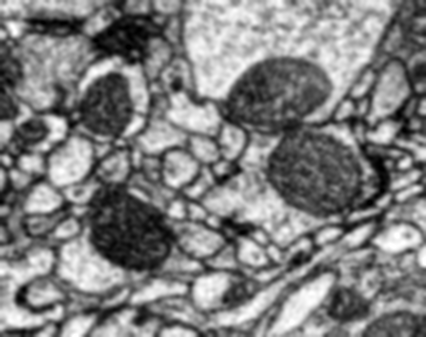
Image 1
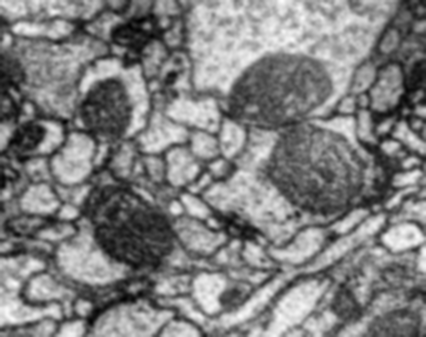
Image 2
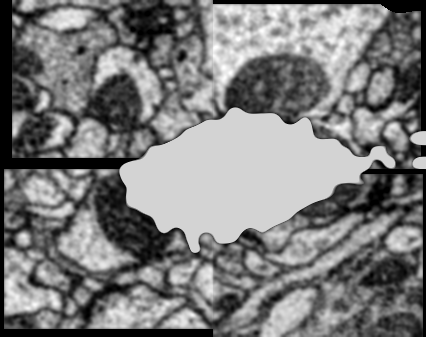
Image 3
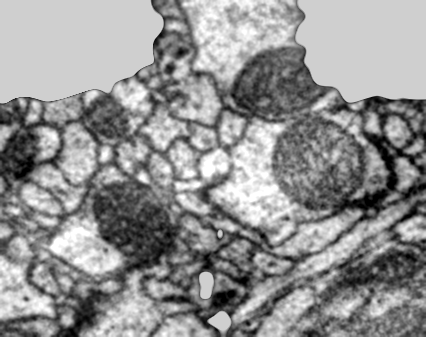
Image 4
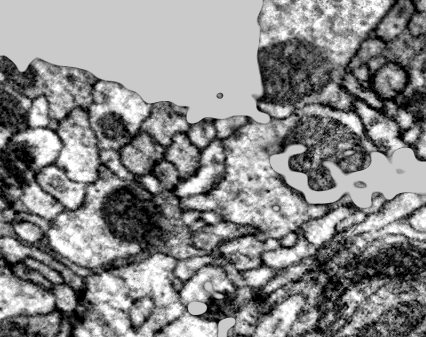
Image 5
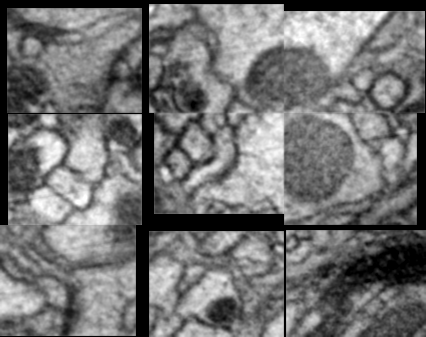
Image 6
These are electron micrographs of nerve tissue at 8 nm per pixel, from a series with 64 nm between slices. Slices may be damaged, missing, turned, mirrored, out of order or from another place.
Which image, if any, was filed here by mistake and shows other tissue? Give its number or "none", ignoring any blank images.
none

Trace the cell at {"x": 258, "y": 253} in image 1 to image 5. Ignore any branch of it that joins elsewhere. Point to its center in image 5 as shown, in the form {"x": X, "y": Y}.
{"x": 281, "y": 258}

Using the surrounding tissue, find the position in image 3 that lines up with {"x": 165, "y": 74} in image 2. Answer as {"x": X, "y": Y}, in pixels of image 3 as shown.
{"x": 177, "y": 63}

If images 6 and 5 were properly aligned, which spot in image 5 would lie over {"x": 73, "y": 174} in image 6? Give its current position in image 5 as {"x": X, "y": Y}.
{"x": 65, "y": 173}

